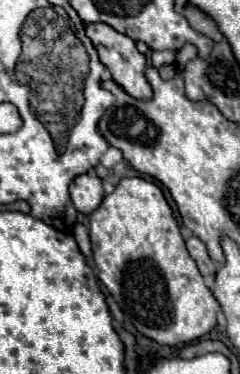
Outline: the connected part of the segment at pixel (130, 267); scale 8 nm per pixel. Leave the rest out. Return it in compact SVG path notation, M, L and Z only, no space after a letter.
M120 180L116 190L104 196L100 208L90 214L90 240L100 282L140 334L162 346L184 346L216 326L220 306L190 258L172 210L154 182Z

